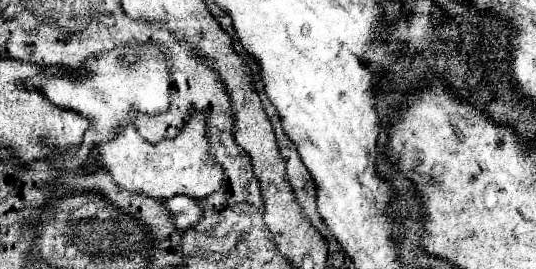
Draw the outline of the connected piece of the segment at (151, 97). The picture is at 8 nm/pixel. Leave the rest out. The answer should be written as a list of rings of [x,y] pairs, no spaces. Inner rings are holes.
[[[125,44],[111,50],[107,56],[99,60],[89,60],[83,70],[77,70],[83,78],[75,80],[67,76],[51,76],[41,72],[35,78],[29,78],[25,84],[29,88],[39,88],[45,96],[61,106],[79,112],[91,120],[91,128],[85,134],[83,146],[75,154],[66,153],[60,162],[53,160],[52,166],[66,171],[76,171],[83,167],[91,152],[91,144],[111,140],[119,126],[125,122],[135,122],[135,114],[159,114],[169,108],[169,82],[167,82],[167,66],[171,64],[169,54],[155,44]]]

